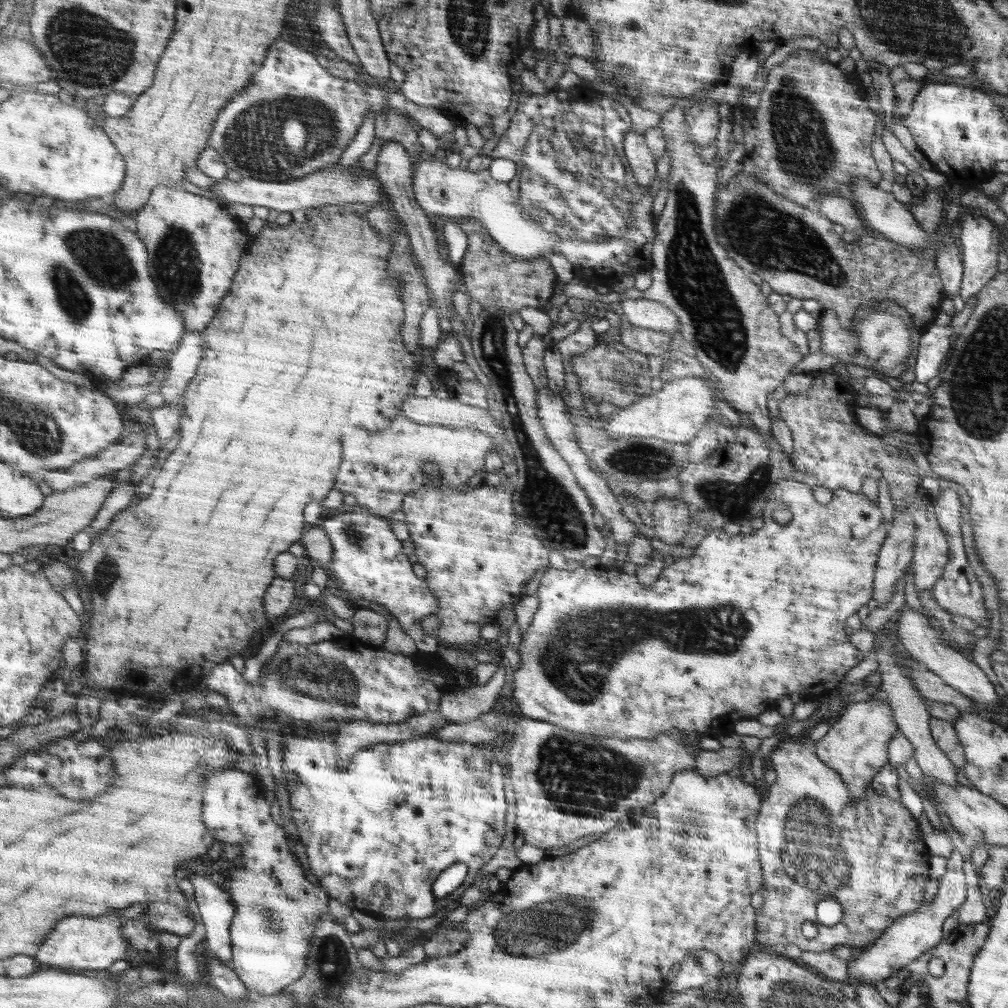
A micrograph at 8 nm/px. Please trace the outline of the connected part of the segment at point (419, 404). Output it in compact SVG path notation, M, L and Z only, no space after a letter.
M434 394L428 397L406 397L400 405L400 415L424 425L476 427L494 439L503 440L504 428L488 411Z

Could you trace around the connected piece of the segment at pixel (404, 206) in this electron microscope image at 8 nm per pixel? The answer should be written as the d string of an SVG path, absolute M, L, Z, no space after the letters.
M389 143L386 144L380 152L378 152L378 165L376 168L376 176L377 182L382 186L382 190L388 194L387 200L392 202L392 206L394 206L398 218L406 224L406 229L411 238L411 247L414 249L416 258L419 260L420 268L424 271L424 278L427 279L428 289L430 290L430 294L432 294L432 300L434 300L434 306L438 308L438 312L440 312L440 316L444 318L448 318L450 322L450 316L456 316L456 308L454 308L454 299L456 290L456 280L458 280L458 276L460 276L460 272L454 267L451 263L448 263L446 259L442 259L440 257L439 247L438 247L438 236L432 228L432 224L430 224L430 219L428 219L427 212L422 209L422 206L418 204L415 196L414 189L414 179L413 179L413 164L414 159L407 153L407 150L404 149L400 144L397 143Z

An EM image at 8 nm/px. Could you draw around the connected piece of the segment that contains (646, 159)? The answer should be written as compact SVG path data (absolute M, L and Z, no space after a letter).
M632 128L624 138L623 149L628 167L632 169L638 186L647 190L657 177L656 161L645 146L643 136L639 136Z

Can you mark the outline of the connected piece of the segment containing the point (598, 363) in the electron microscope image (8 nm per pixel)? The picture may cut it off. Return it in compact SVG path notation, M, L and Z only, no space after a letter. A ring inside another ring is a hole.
M598 342L592 349L588 349L588 352L573 355L571 367L574 374L576 374L576 378L578 378L580 394L582 394L584 401L584 410L594 418L601 417L598 413L598 405L601 402L610 402L610 404L615 404L619 407L627 407L632 405L638 397L646 394L644 388L636 386L638 375L643 372L644 367L640 363L626 358L617 349L611 347L610 344ZM616 368L624 373L624 377L631 380L632 387L622 387L617 382ZM632 377L634 377L634 380L632 380Z

